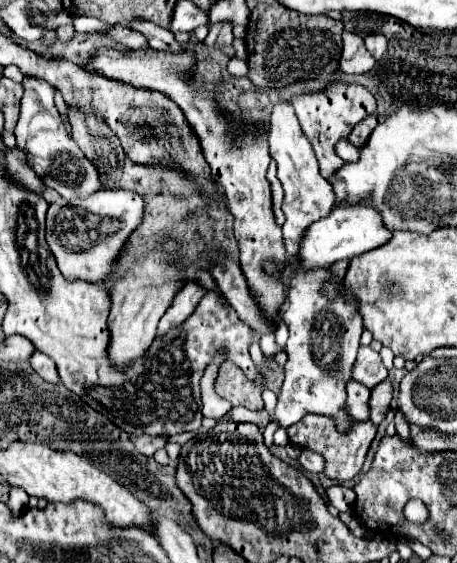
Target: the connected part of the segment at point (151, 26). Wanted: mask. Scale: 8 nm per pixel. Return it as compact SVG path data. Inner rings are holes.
M132 19L130 29L140 31L142 35L146 35L148 43L152 49L160 49L160 51L184 51L178 41L174 39L172 31L158 27L156 23L148 21L148 19Z

